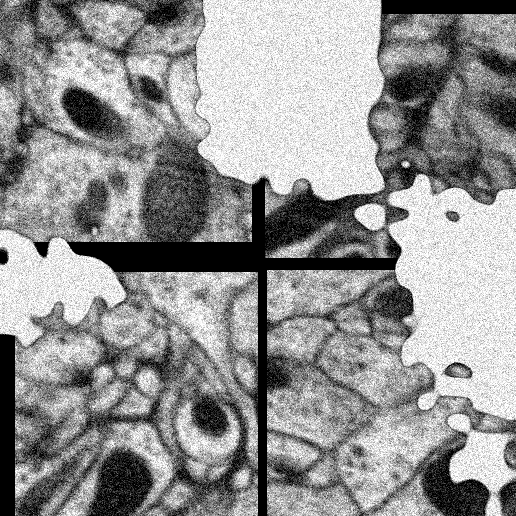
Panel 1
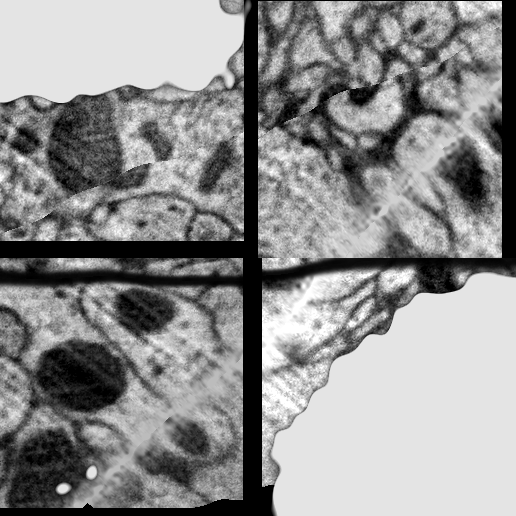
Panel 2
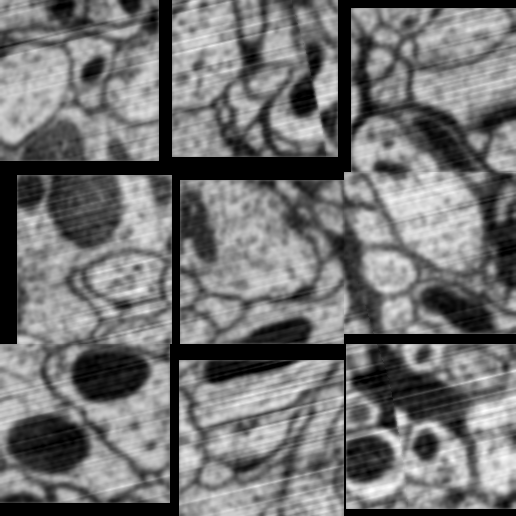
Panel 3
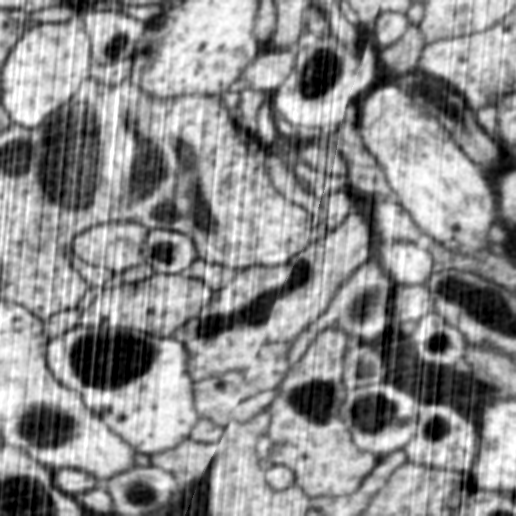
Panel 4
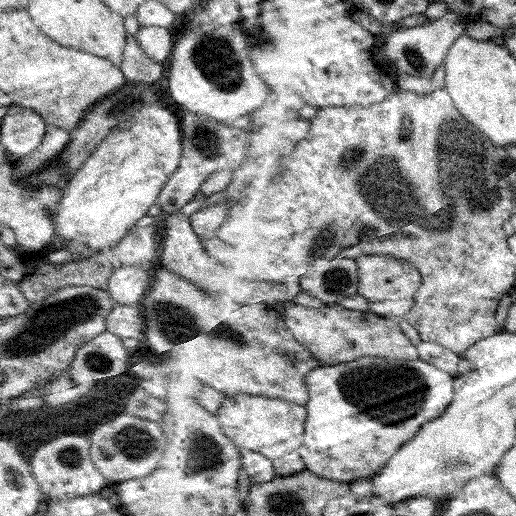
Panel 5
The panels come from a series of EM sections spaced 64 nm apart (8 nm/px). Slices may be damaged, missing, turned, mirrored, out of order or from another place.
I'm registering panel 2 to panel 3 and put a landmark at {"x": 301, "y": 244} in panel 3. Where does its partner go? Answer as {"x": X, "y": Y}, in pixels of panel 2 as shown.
{"x": 340, "y": 210}

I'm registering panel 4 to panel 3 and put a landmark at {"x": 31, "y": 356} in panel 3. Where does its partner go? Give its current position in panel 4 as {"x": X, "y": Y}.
{"x": 32, "y": 338}

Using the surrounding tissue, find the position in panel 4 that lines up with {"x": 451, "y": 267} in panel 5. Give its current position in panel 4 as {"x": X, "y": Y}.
{"x": 50, "y": 235}

